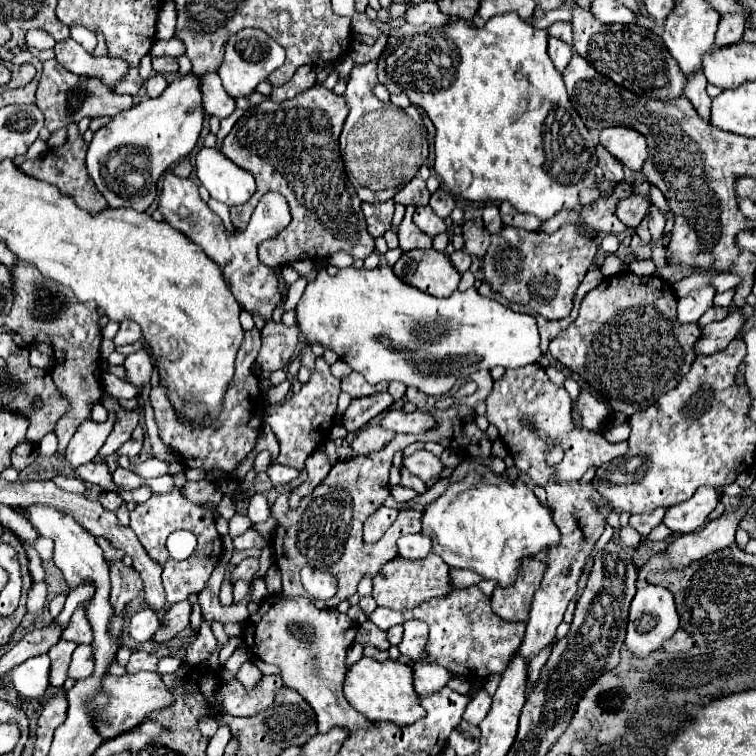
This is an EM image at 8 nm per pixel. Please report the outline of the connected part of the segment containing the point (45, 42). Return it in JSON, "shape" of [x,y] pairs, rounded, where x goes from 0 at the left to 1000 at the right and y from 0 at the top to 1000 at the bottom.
{"shape":[[[44,37],[36,42],[36,63],[60,66],[60,63],[70,63],[70,61],[73,61],[73,50],[65,42],[52,40],[52,37]]]}

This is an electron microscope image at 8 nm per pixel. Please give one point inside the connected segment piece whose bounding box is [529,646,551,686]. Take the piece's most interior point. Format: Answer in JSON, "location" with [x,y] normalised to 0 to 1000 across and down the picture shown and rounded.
{"location":[708,880]}

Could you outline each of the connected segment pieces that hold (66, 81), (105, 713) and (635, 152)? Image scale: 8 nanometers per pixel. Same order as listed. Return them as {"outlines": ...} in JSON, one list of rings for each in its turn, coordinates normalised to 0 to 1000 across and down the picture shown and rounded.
{"outlines":[[[[73,79],[57,82],[57,98],[49,114],[49,140],[60,153],[60,169],[73,175],[94,161],[104,161],[107,156],[128,156],[128,153],[152,153],[176,140],[176,127],[157,127],[144,114],[136,114],[128,103],[99,101],[91,93],[83,93]]],[[[184,889],[176,894],[173,892],[163,892],[163,894],[142,892],[142,897],[136,897],[136,902],[134,902],[134,907],[136,907],[136,915],[142,915],[147,921],[147,929],[126,942],[126,966],[131,966],[131,974],[136,974],[136,979],[155,976],[163,968],[176,966],[179,960],[184,960],[184,955],[192,950],[192,944],[197,944],[202,939],[224,937],[229,929],[224,910],[218,910],[216,899],[205,889]]],[[[827,167],[800,169],[792,177],[792,190],[837,228],[845,228],[851,214],[856,212],[853,183],[835,169]]]]}

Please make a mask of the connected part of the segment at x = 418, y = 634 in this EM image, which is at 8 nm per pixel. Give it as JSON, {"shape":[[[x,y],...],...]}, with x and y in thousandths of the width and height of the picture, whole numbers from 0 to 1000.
{"shape":[[[541,820],[533,825],[533,831],[536,831],[536,839],[528,852],[530,865],[536,865],[544,876],[562,873],[565,870],[562,852],[565,852],[565,839],[567,839],[565,825],[557,820]]]}

